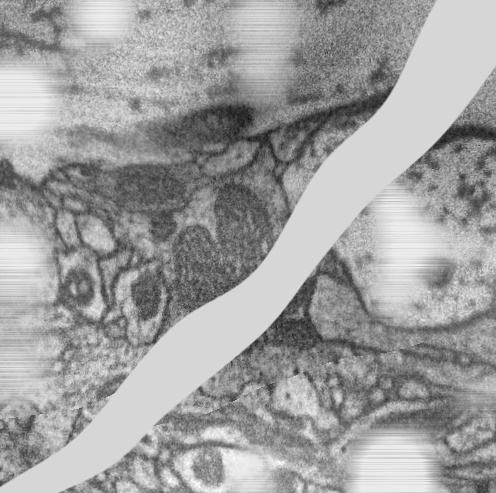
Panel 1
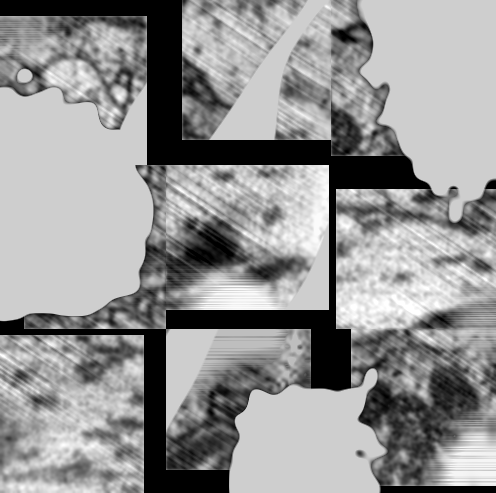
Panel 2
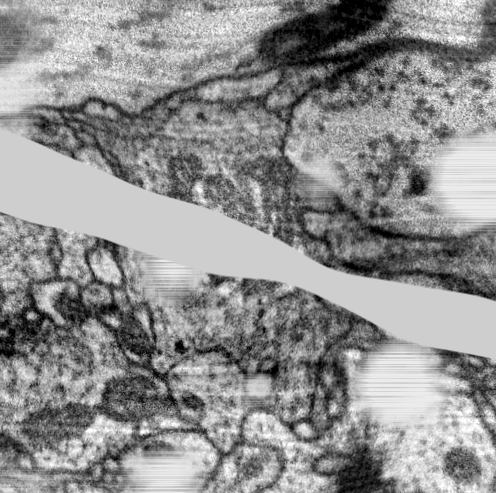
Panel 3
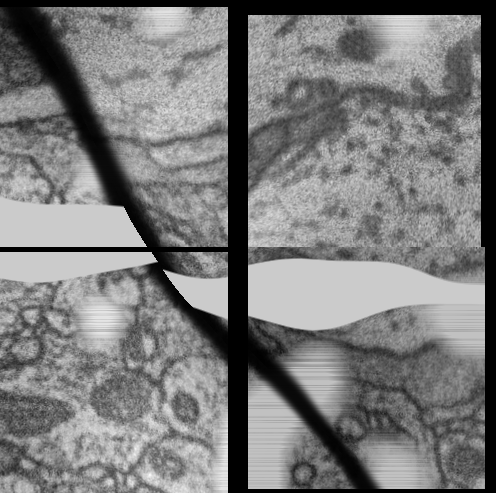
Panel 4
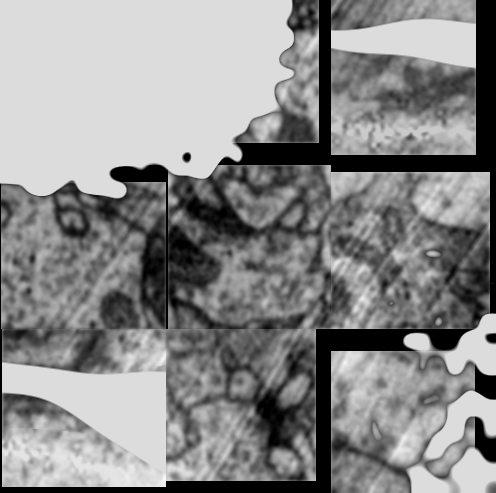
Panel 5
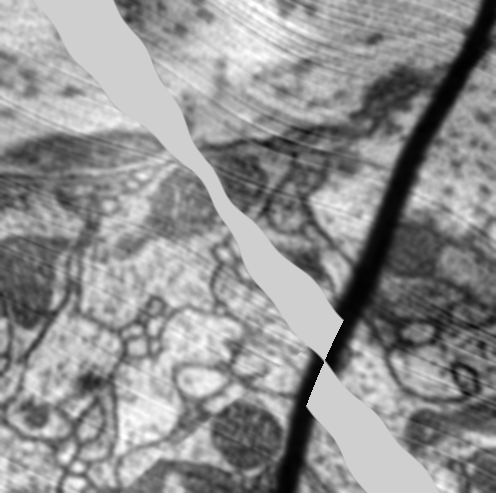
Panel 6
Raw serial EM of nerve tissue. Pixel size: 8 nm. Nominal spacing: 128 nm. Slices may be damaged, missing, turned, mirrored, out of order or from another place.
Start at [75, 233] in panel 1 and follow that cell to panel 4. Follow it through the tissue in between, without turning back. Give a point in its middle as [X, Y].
[79, 296]

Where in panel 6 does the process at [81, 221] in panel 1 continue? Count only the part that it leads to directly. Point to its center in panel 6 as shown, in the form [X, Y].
[196, 383]

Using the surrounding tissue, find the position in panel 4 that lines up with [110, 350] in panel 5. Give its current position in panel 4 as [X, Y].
[468, 99]

